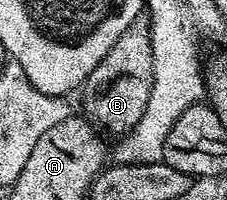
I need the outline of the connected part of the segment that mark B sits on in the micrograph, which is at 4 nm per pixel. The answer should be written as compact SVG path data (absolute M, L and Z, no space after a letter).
M139 18L119 34L119 42L107 50L107 55L85 80L84 115L92 120L102 133L110 132L113 138L120 138L130 132L143 116L147 108L147 98L151 98L153 85L153 51L151 50L151 34L149 21Z

